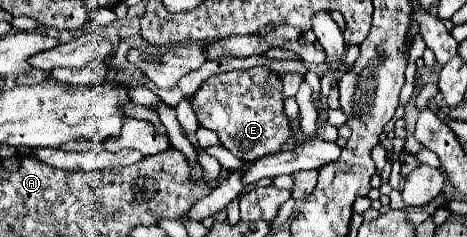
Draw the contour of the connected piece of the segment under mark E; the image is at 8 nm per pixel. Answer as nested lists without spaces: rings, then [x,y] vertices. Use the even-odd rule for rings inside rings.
[[[265,66],[209,76],[191,96],[191,104],[199,124],[213,130],[221,146],[243,162],[279,152],[289,136],[289,118],[283,110],[283,82],[277,74],[275,78],[267,78]]]

